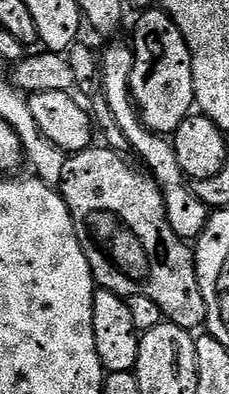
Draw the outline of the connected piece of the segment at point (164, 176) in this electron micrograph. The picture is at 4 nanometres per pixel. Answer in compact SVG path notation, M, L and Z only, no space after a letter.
M130 44L111 45L101 53L101 94L108 101L122 134L128 140L130 152L135 152L148 165L146 168L153 174L154 180L162 186L163 200L167 203L169 227L173 227L173 231L182 241L198 242L207 226L209 206L196 195L194 188L185 180L183 169L177 164L174 144L164 134L147 129L145 123L139 118L139 109L131 97L133 65L134 52Z

